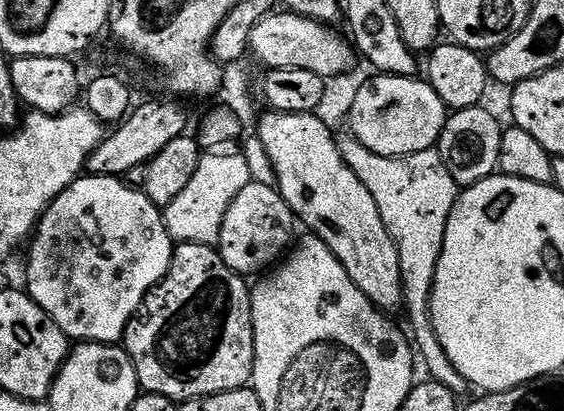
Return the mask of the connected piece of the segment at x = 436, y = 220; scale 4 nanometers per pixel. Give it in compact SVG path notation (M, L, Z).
M350 137L340 138L338 144L349 169L353 169L361 185L365 185L369 193L373 193L373 201L377 201L377 213L381 213L381 221L385 221L385 229L389 229L389 237L393 237L397 245L403 290L401 307L402 310L407 310L406 326L409 328L418 362L419 359L423 362L424 369L431 374L428 376L434 382L445 385L456 393L468 390L467 380L461 373L457 373L453 361L445 357L445 349L441 349L437 333L433 333L433 321L427 312L433 269L437 269L441 237L445 237L445 221L449 217L449 209L453 209L457 194L457 185L453 177L449 177L449 169L445 169L439 152L435 149L418 151L412 155L378 155Z

